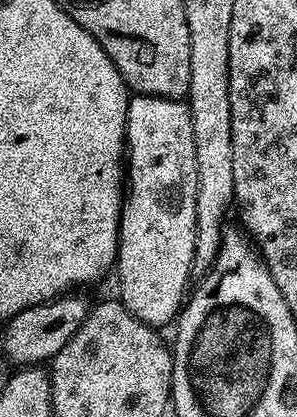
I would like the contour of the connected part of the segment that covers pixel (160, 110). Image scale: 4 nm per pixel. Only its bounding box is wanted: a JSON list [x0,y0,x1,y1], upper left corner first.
[114,95,198,327]

